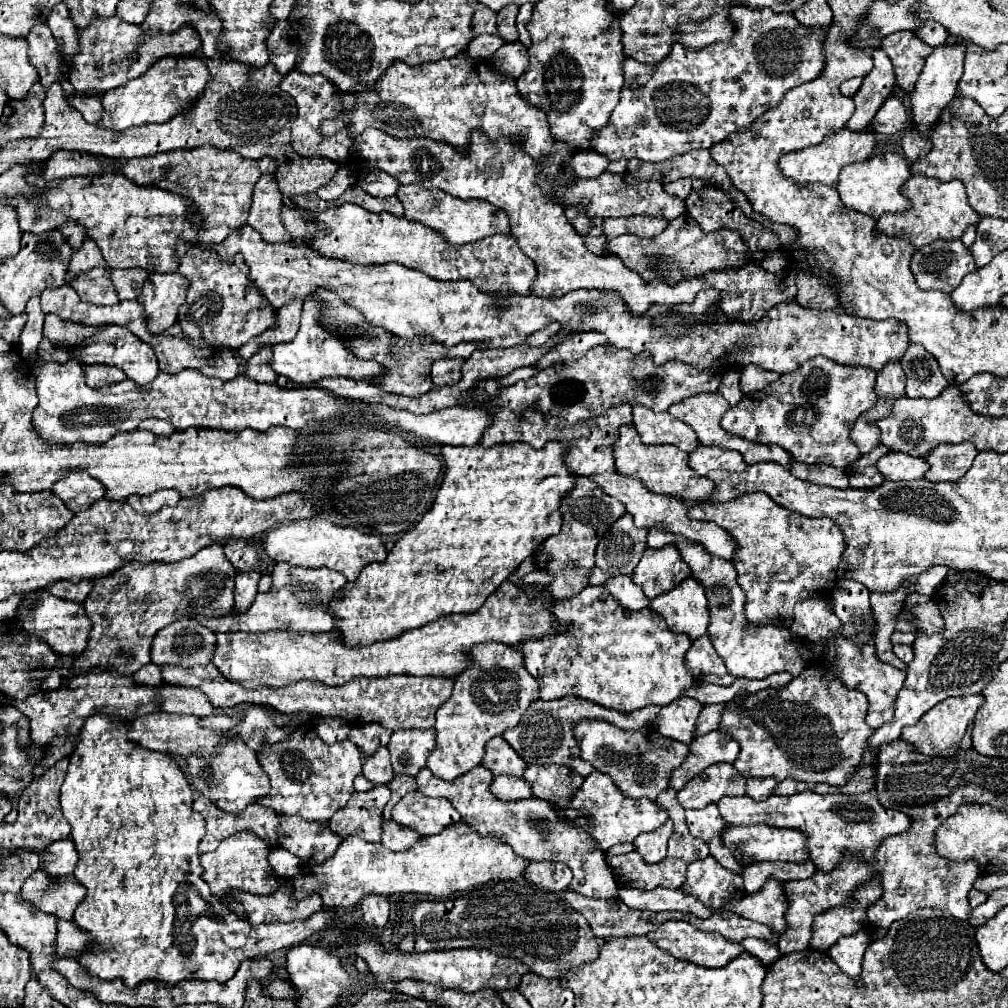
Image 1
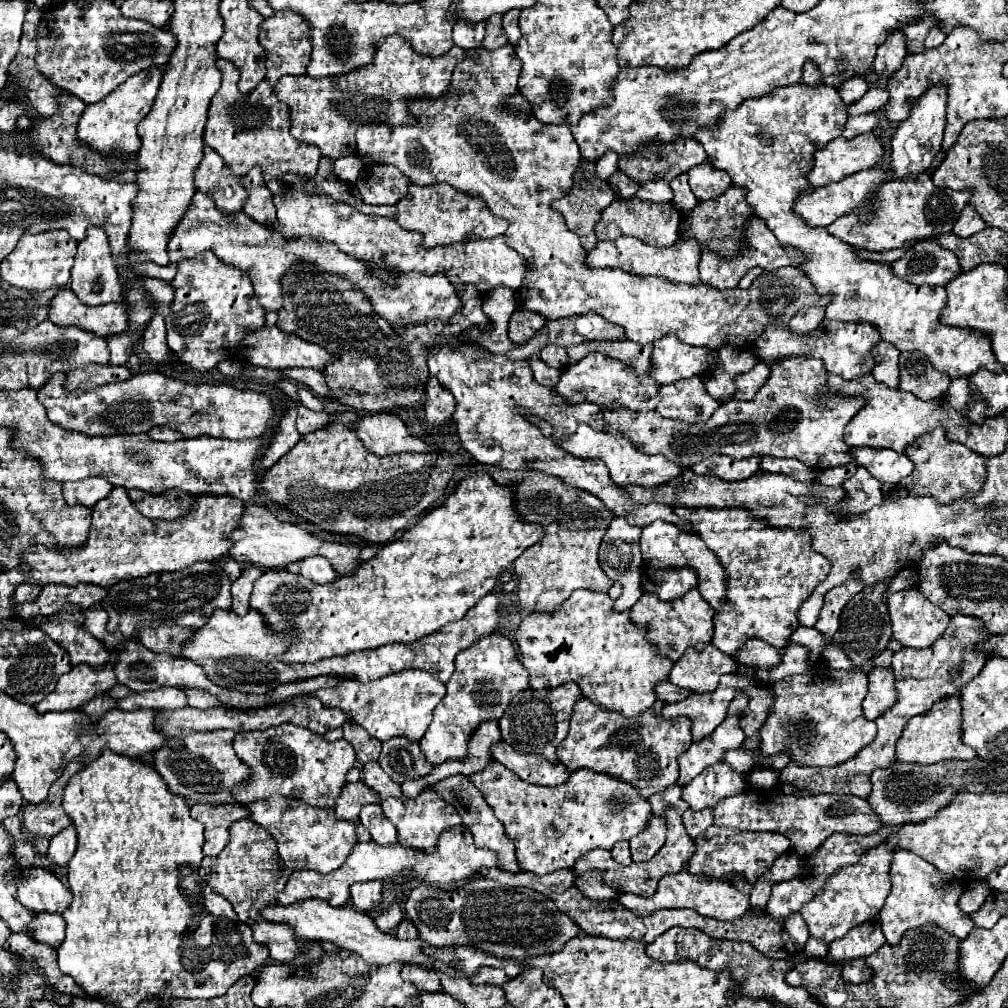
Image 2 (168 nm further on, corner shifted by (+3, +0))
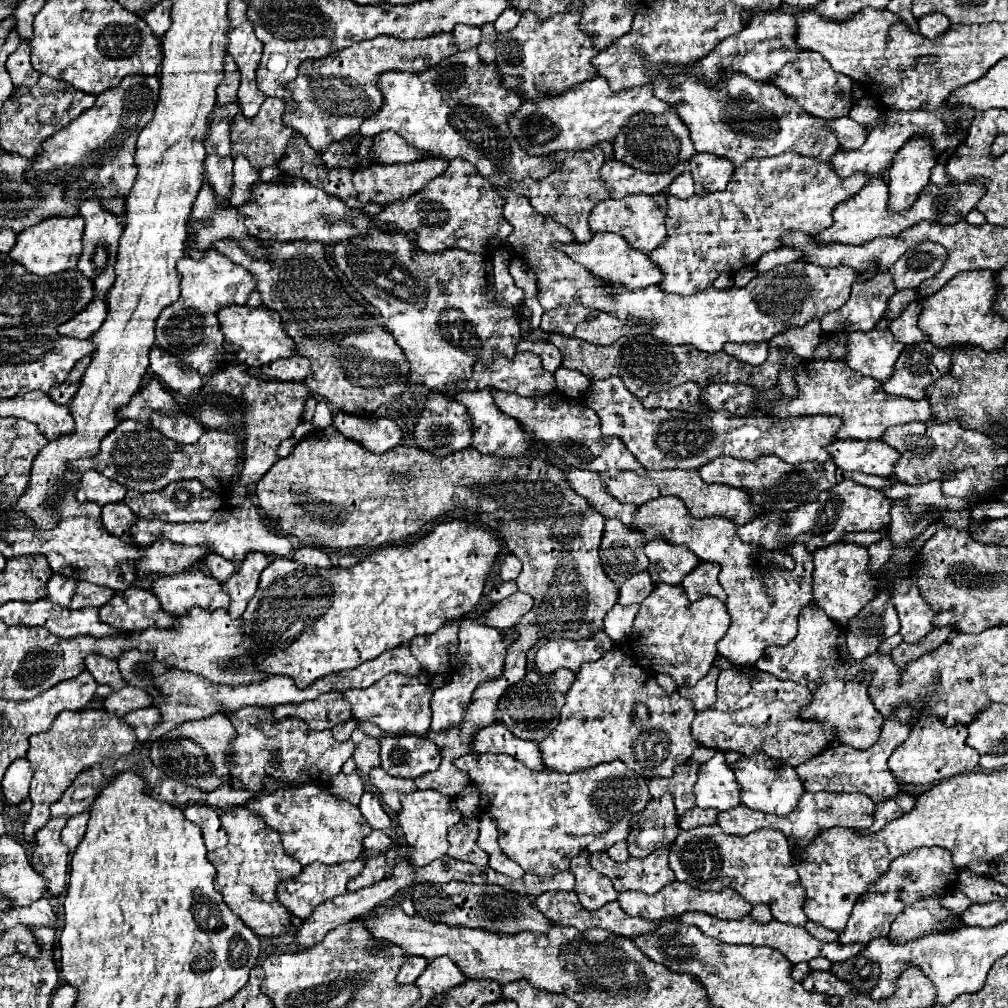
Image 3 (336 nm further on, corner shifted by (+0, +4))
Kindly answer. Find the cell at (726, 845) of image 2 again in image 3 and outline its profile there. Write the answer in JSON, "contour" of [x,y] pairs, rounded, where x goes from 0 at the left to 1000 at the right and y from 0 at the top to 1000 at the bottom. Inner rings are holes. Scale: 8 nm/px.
{"contour":[[[713,818],[676,824],[664,842],[664,860],[672,874],[686,878],[693,884],[715,884],[719,880],[729,882],[745,898],[759,896],[767,910],[775,916],[799,918],[797,904],[799,882],[787,860],[781,830],[771,822],[751,822],[739,830],[721,828]]]}

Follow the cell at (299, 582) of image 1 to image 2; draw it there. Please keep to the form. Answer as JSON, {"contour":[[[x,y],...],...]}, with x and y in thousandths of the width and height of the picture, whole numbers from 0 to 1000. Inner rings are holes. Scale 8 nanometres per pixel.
{"contour":[[[306,553],[300,557],[288,559],[288,561],[284,561],[284,566],[306,572],[310,578],[317,578],[317,580],[333,574],[333,566],[327,563],[325,555],[321,555],[321,553]]]}

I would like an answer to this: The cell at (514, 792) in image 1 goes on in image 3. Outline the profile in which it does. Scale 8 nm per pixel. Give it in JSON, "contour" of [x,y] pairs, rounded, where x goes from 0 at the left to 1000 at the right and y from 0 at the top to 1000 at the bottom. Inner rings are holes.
{"contour":[[[463,747],[451,753],[455,765],[463,767],[467,775],[477,785],[477,805],[493,814],[495,840],[511,856],[519,860],[521,866],[529,868],[549,868],[564,862],[564,854],[578,842],[584,846],[602,844],[606,838],[620,834],[626,824],[626,814],[636,807],[646,793],[642,785],[642,773],[622,763],[618,755],[596,757],[574,767],[555,767],[555,765],[527,765],[517,755],[507,749],[487,749],[487,747]]]}

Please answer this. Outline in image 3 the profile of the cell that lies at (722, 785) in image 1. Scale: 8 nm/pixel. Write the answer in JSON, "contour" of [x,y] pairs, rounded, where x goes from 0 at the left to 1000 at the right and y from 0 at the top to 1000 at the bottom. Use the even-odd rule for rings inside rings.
{"contour":[[[711,745],[701,757],[695,759],[689,791],[693,801],[707,801],[711,805],[723,805],[735,797],[733,777],[729,775],[729,769],[719,757],[719,749],[715,745]]]}

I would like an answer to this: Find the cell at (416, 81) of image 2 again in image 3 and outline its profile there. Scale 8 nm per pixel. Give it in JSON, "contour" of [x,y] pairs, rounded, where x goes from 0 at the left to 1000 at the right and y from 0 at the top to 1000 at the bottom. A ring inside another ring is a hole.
{"contour":[[[436,33],[424,39],[398,41],[392,37],[372,37],[368,41],[352,43],[350,47],[328,53],[316,61],[303,61],[285,88],[289,88],[289,108],[283,108],[281,122],[299,132],[305,142],[318,150],[330,140],[356,130],[356,124],[380,104],[380,94],[374,88],[374,76],[382,68],[396,68],[416,72],[426,66],[426,61],[436,63],[439,57],[451,55],[455,49],[447,33]]]}

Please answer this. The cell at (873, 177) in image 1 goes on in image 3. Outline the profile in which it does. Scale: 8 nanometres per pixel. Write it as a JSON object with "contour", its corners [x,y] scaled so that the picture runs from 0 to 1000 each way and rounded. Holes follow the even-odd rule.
{"contour":[[[777,152],[769,156],[739,160],[737,164],[729,166],[729,172],[725,174],[725,180],[721,182],[721,188],[717,191],[703,191],[699,195],[688,193],[680,199],[672,195],[662,195],[662,239],[644,251],[648,263],[652,263],[658,271],[654,285],[660,291],[688,293],[707,283],[713,271],[729,271],[737,265],[749,263],[757,251],[773,247],[777,243],[775,235],[785,229],[811,233],[814,227],[820,227],[824,223],[826,207],[846,195],[860,180],[862,174],[856,172],[846,172],[844,176],[832,178],[832,174],[824,168],[822,160],[814,160],[811,156],[797,156],[791,152]]]}

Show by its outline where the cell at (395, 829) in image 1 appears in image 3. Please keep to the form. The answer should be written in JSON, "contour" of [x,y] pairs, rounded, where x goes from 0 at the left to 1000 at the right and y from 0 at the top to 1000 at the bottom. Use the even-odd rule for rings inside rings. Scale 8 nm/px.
{"contour":[[[360,787],[358,791],[358,797],[356,797],[356,803],[360,807],[360,811],[364,813],[364,816],[370,820],[370,822],[378,822],[382,824],[386,818],[388,818],[388,813],[386,809],[382,807],[378,795],[374,789],[370,787]]]}

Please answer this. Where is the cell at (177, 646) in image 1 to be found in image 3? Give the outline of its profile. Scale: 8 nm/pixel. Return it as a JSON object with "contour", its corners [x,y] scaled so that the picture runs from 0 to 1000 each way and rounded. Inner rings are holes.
{"contour":[[[128,582],[98,604],[98,614],[118,626],[138,626],[152,620],[170,622],[176,612],[164,608],[150,586]]]}

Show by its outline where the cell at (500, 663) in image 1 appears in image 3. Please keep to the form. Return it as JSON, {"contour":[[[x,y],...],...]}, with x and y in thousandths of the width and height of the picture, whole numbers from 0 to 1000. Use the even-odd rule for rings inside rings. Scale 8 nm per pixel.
{"contour":[[[457,614],[457,622],[455,622],[455,644],[453,644],[453,660],[451,660],[451,668],[449,674],[434,684],[428,689],[428,703],[430,703],[430,717],[428,717],[428,725],[438,725],[443,721],[449,721],[453,717],[459,715],[463,699],[467,697],[467,689],[471,686],[471,682],[477,676],[485,676],[489,672],[495,672],[499,668],[499,656],[501,656],[501,636],[497,632],[497,626],[471,618],[467,614]]]}

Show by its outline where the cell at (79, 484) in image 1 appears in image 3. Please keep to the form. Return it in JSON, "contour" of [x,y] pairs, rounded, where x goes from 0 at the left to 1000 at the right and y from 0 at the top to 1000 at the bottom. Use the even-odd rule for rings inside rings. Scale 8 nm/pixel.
{"contour":[[[86,467],[80,471],[78,483],[76,483],[76,495],[80,499],[84,497],[92,497],[96,501],[106,501],[106,499],[118,499],[122,497],[126,485],[122,485],[122,481],[102,473],[96,467]]]}

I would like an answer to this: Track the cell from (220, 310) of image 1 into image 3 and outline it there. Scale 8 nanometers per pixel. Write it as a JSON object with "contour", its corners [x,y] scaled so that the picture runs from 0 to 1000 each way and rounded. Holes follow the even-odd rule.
{"contour":[[[207,249],[199,259],[189,259],[182,255],[176,261],[176,269],[180,273],[180,295],[160,309],[156,316],[156,344],[168,348],[180,356],[186,364],[193,366],[197,372],[207,372],[221,364],[223,346],[221,346],[221,330],[217,324],[215,309],[225,303],[243,303],[249,289],[253,289],[251,273],[225,257],[219,251]]]}

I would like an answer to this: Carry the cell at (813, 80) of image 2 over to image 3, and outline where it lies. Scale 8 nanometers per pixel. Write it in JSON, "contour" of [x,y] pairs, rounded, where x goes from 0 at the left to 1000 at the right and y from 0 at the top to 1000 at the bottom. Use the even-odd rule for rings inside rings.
{"contour":[[[795,51],[793,57],[789,61],[785,61],[785,64],[779,64],[773,72],[769,72],[769,80],[765,80],[765,82],[771,84],[777,92],[781,92],[801,112],[805,112],[809,116],[816,116],[816,118],[838,116],[846,104],[846,94],[844,94],[846,80],[842,76],[826,70],[824,64],[820,64],[820,61],[816,59],[816,55],[813,55],[809,51]]]}

